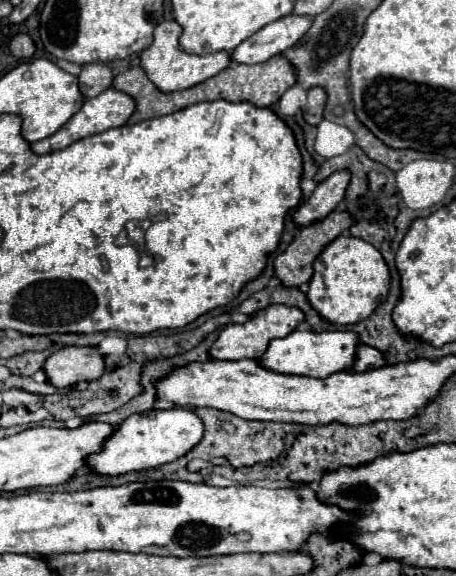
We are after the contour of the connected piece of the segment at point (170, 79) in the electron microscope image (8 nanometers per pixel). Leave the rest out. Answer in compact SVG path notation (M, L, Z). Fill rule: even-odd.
M167 20L161 22L155 28L155 40L149 48L145 48L141 52L141 68L145 70L145 74L149 76L149 80L161 90L161 92L175 92L175 90L185 90L191 88L199 82L205 82L207 78L219 74L221 70L225 70L231 64L229 52L215 52L215 54L205 54L205 56L197 56L197 54L185 54L179 48L179 36L181 36L181 26L175 20Z

